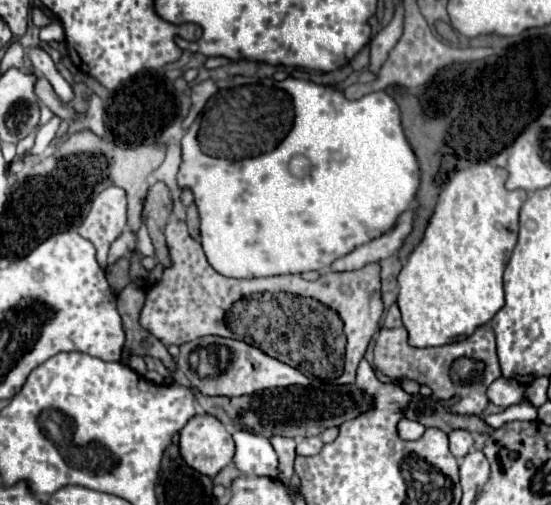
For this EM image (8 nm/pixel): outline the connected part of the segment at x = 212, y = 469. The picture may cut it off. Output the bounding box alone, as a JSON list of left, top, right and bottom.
[180,415,234,477]

